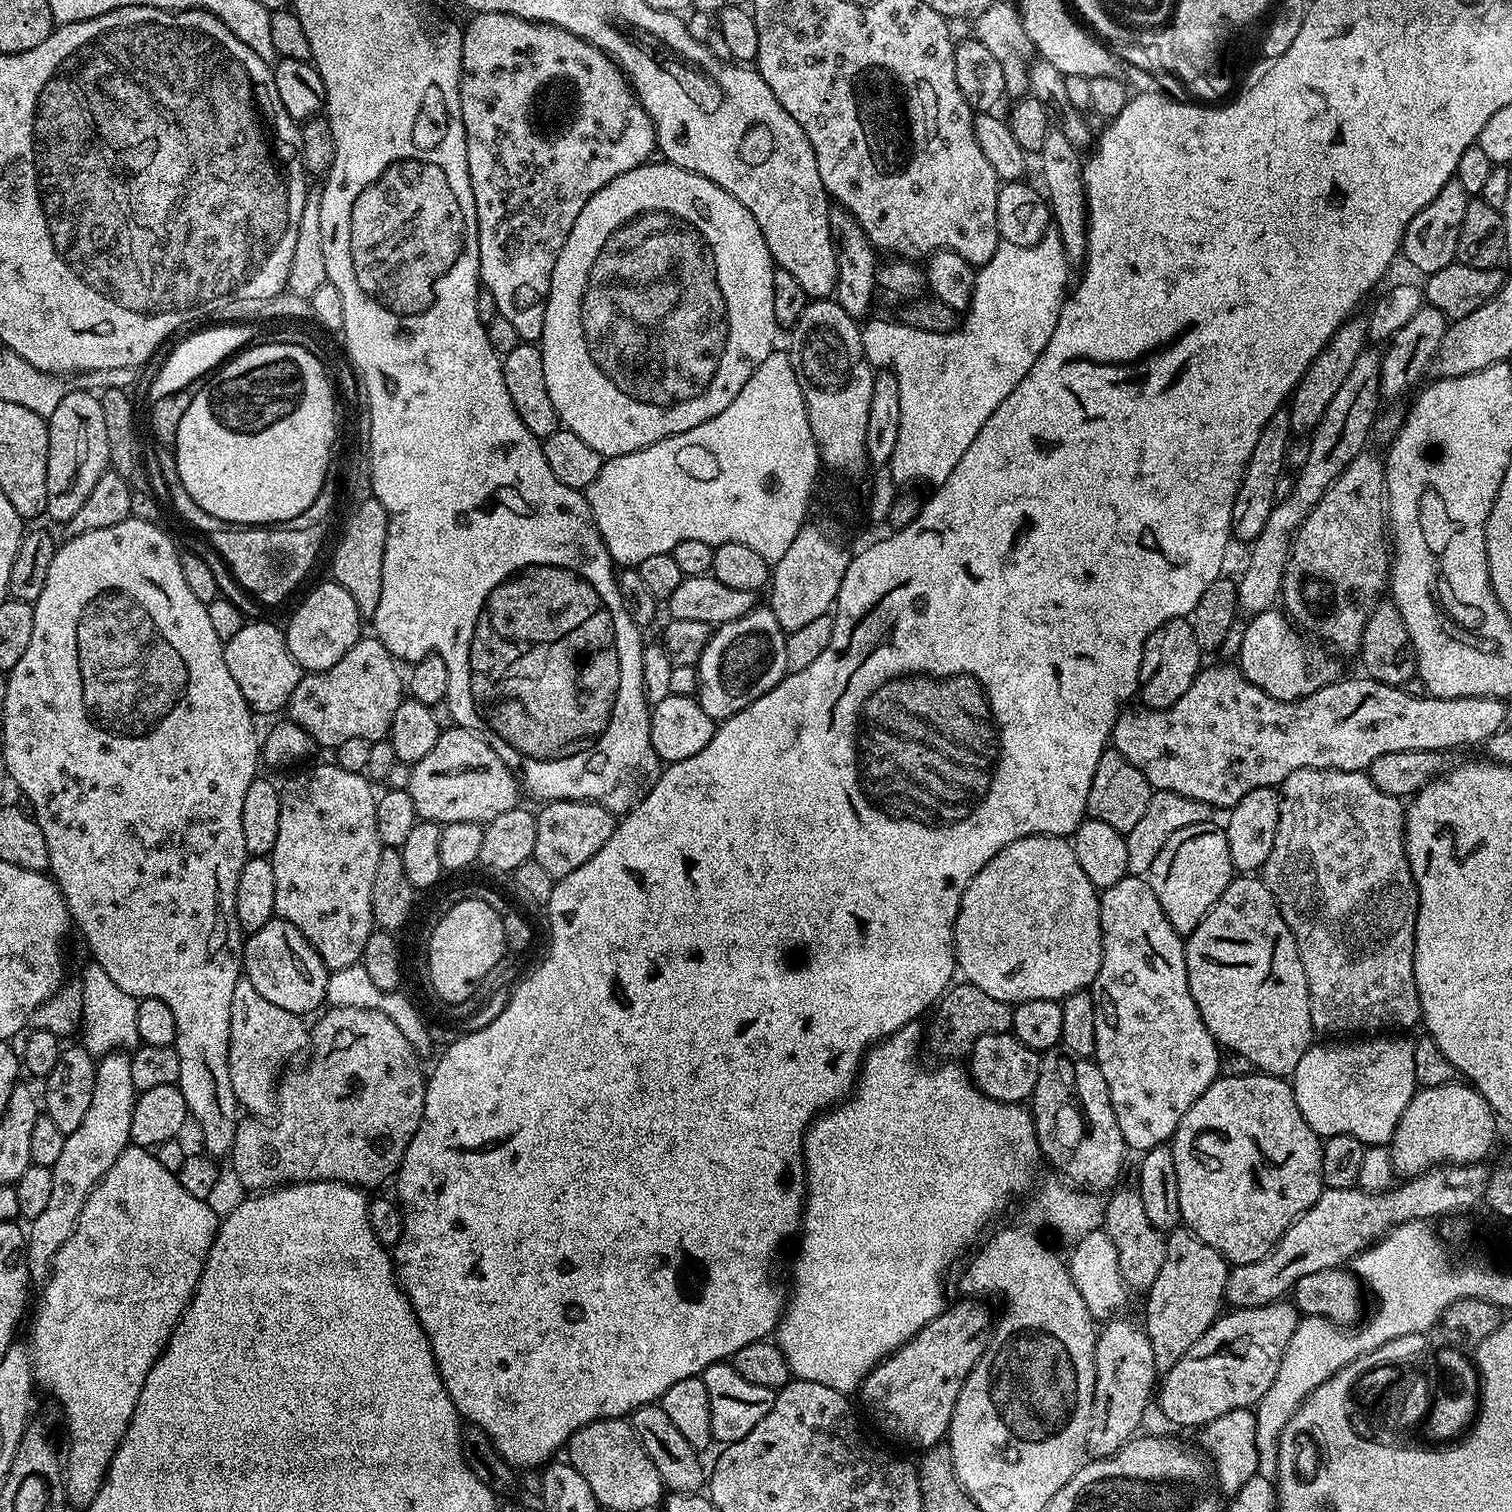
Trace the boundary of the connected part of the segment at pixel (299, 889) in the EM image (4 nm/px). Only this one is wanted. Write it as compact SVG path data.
M335 762L316 764L309 772L300 772L280 788L278 842L274 842L270 859L274 866L274 906L276 916L290 922L314 946L325 966L341 972L346 966L361 963L366 940L370 938L374 869L381 850L378 826L374 826L377 793L364 772L342 770Z

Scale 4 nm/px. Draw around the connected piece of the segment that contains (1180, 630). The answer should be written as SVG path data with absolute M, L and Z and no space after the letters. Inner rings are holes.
M1187 619L1166 622L1150 638L1144 647L1140 663L1140 687L1138 696L1147 707L1169 708L1196 681L1196 673L1202 667L1202 651L1195 641L1192 625Z

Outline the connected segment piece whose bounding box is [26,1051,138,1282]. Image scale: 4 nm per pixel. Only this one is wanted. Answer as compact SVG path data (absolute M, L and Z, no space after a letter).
M123 1051L111 1052L108 1056L99 1057L96 1065L96 1077L94 1078L94 1094L90 1097L90 1107L86 1110L86 1118L78 1125L78 1130L67 1133L64 1137L64 1145L59 1154L58 1162L52 1167L52 1183L50 1199L46 1210L38 1214L26 1228L26 1259L28 1262L28 1274L33 1281L43 1282L52 1272L52 1264L56 1261L56 1255L62 1246L74 1234L76 1224L82 1214L82 1206L86 1206L86 1198L91 1194L96 1185L114 1166L118 1154L122 1154L130 1144L130 1118L134 1118L134 1106L136 1105L137 1091L134 1086L134 1077L130 1074L131 1055Z

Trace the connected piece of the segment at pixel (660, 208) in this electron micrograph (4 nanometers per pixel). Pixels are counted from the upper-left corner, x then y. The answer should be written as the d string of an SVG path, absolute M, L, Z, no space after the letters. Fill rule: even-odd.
M667 162L659 163L639 164L634 170L626 170L626 174L618 174L618 178L606 182L606 186L602 186L602 190L595 192L586 202L586 206L582 206L582 214L578 214L578 218L558 254L558 262L554 262L544 329L538 341L542 354L542 370L546 378L546 390L550 390L550 402L554 402L554 410L558 414L561 425L574 434L578 434L578 438L582 438L582 442L586 442L586 446L594 446L594 450L598 450L600 455L605 458L630 454L634 450L650 446L662 438L670 438L682 434L686 430L694 430L694 426L722 414L722 410L726 410L726 406L730 406L730 402L734 402L734 398L738 398L738 390L742 390L742 386L746 386L746 382L750 382L750 374L754 374L754 370L758 370L758 366L762 366L762 362L766 362L766 358L777 347L778 325L774 318L774 274L777 265L766 246L766 238L762 238L762 230L758 230L758 222L754 222L754 214L750 214L750 210L746 210L746 206L742 206L742 202L738 202L738 198L734 198L734 194L726 194L726 190L722 190L722 186L710 182L706 177L694 174L690 170L682 170Z

